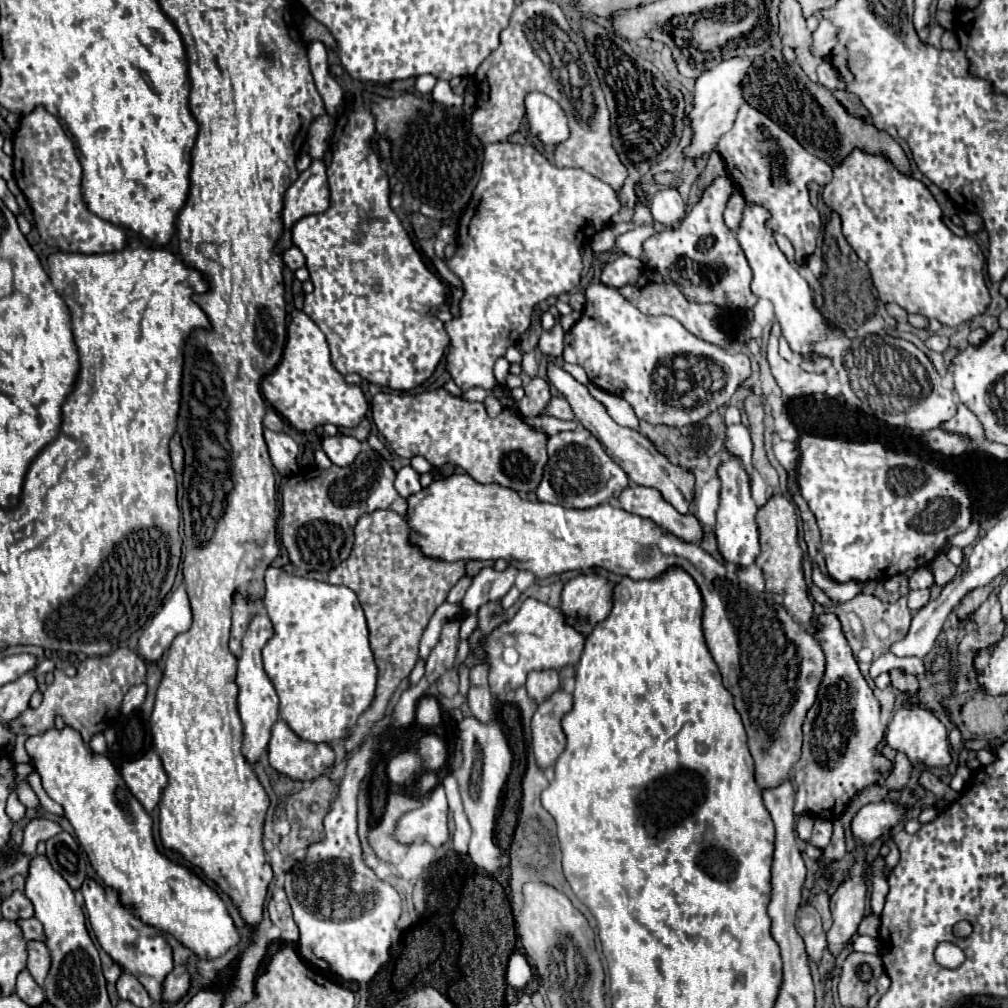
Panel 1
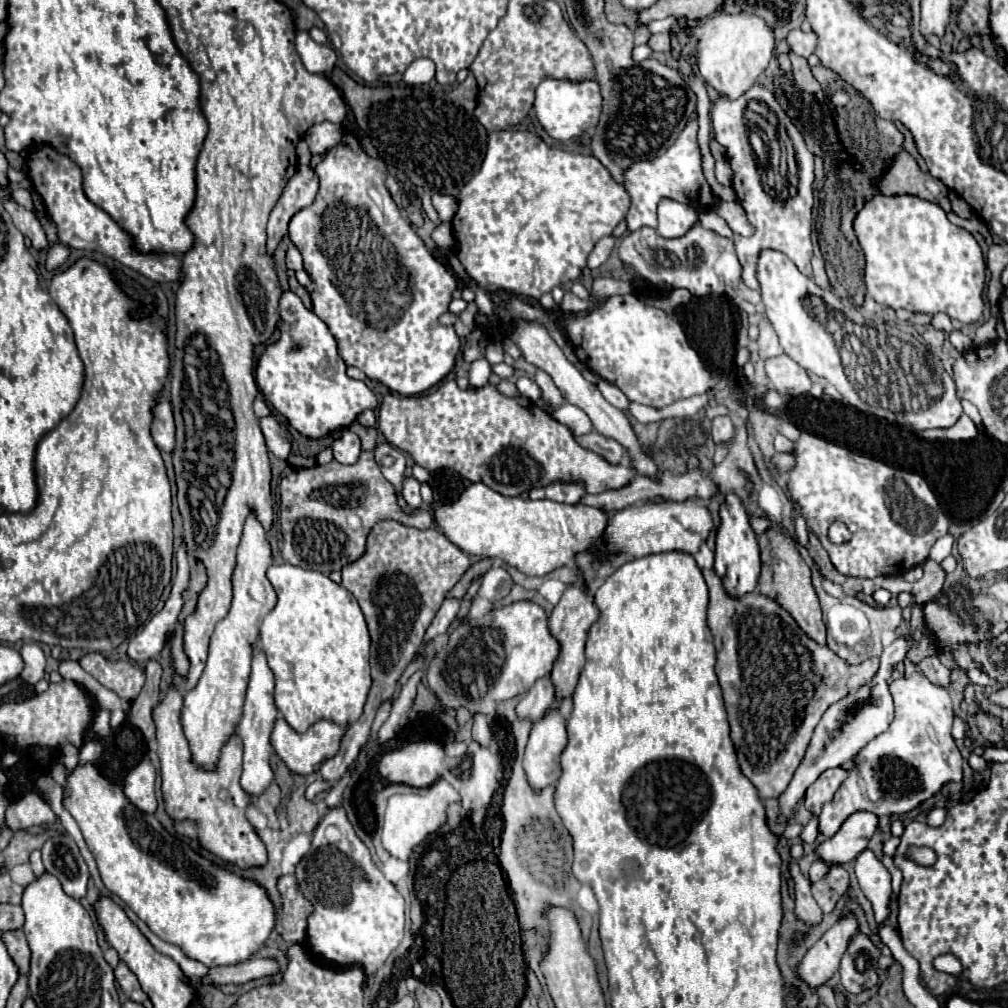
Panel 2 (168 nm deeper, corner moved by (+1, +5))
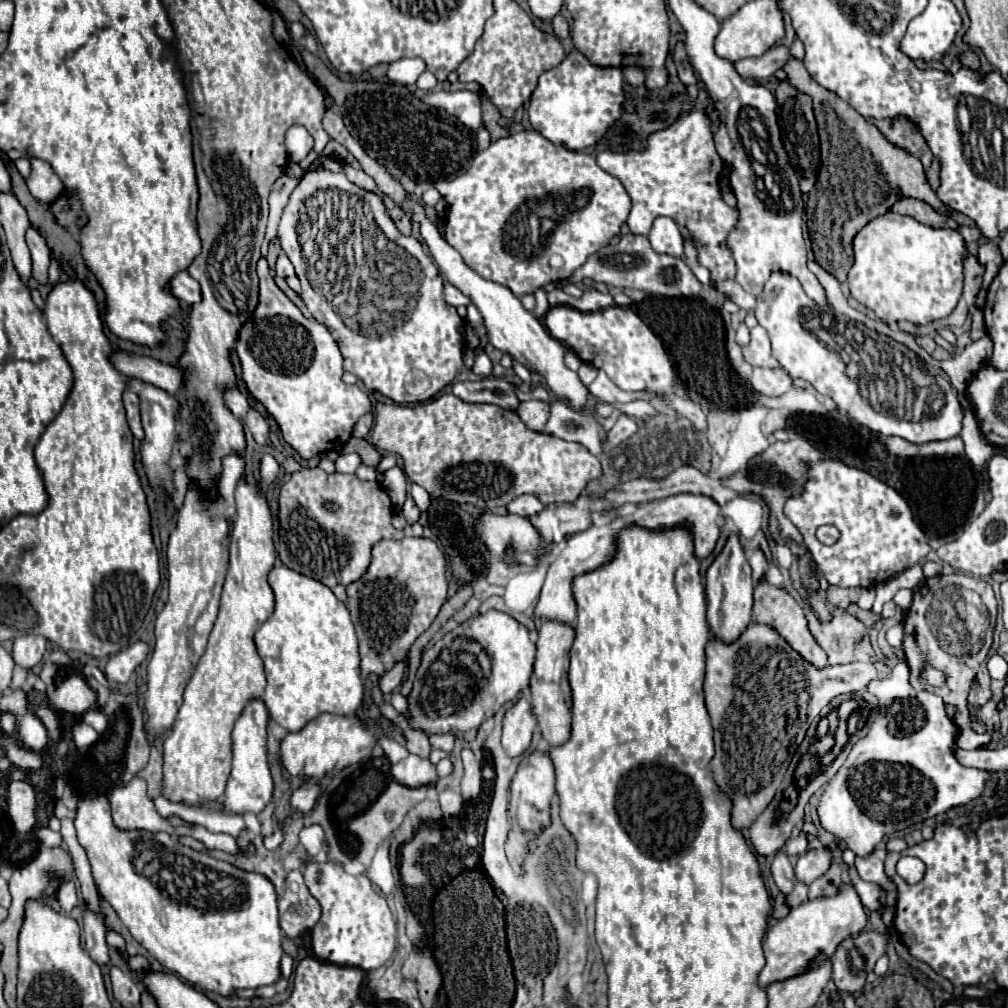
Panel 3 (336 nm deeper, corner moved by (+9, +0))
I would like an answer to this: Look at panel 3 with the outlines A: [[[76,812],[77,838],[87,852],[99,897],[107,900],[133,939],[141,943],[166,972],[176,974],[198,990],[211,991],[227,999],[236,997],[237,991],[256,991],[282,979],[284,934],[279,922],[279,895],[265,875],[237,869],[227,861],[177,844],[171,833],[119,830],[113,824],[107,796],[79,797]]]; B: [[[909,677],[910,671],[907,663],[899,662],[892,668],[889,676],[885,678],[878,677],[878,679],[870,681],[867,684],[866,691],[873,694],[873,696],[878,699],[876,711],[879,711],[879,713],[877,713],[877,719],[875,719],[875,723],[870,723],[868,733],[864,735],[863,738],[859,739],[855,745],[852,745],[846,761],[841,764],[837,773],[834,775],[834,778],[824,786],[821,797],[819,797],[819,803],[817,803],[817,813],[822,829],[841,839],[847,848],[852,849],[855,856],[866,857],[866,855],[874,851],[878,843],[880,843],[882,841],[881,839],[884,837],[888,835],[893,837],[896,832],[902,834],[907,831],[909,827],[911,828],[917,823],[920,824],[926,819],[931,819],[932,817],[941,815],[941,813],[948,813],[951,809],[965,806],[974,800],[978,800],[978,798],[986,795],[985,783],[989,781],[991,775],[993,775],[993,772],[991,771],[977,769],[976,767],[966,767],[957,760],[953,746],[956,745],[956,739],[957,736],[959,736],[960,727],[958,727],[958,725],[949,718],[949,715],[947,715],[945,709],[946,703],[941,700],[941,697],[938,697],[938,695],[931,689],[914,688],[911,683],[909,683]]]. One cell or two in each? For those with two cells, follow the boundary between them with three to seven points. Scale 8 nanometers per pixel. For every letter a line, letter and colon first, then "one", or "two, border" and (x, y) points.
A: one
B: one

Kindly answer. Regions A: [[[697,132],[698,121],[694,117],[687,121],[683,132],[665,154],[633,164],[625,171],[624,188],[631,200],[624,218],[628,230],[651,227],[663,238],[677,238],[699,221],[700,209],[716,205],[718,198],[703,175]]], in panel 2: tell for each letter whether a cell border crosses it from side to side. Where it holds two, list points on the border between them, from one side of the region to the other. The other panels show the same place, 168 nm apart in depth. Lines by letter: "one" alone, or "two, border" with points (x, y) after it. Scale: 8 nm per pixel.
A: two, border (698, 210), (690, 204), (665, 196), (658, 203), (655, 210), (657, 228)

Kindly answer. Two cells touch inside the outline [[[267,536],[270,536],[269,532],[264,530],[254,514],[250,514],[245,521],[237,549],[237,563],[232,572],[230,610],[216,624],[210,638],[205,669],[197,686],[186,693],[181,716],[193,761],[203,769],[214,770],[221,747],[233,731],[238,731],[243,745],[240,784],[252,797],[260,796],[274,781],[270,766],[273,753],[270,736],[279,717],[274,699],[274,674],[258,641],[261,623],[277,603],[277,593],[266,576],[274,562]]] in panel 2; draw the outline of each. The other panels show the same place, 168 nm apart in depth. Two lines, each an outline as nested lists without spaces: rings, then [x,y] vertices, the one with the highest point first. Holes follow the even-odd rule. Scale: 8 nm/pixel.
[[[250,514],[245,521],[242,538],[237,549],[236,566],[232,572],[232,601],[230,610],[213,631],[208,647],[208,659],[205,669],[197,681],[197,686],[186,693],[182,711],[183,733],[189,741],[193,761],[200,764],[203,769],[214,770],[219,759],[221,747],[229,739],[233,731],[236,731],[242,716],[242,708],[245,701],[247,685],[251,673],[252,644],[258,641],[261,623],[265,615],[273,610],[277,603],[277,593],[266,576],[267,570],[272,566],[271,546],[267,542],[269,532],[264,530],[254,514]]]
[[[255,641],[252,644],[251,673],[242,708],[242,716],[236,728],[243,745],[240,784],[252,797],[260,796],[274,781],[274,773],[270,766],[270,757],[273,753],[270,736],[274,728],[274,722],[279,717],[278,707],[274,699],[274,683],[274,674],[267,663],[265,651],[261,648],[260,641]]]

